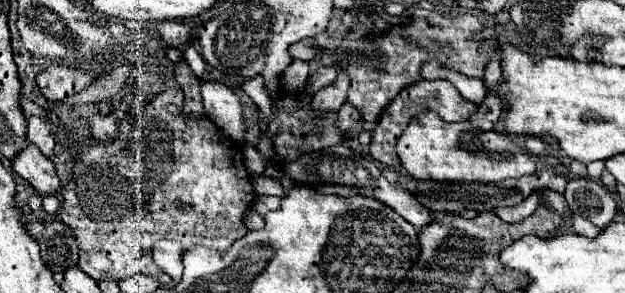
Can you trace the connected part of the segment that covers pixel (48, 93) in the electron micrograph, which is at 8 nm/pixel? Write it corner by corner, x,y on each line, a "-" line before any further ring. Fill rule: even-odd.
50,64
36,76
36,82
48,100
64,100
90,86
94,80
90,74
82,74
82,70
74,70
72,66

